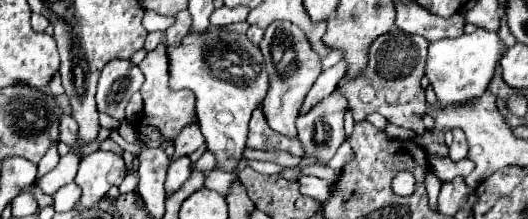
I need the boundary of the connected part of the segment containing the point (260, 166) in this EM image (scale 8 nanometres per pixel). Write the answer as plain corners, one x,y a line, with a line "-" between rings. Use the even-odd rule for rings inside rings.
249,160
248,165
255,171
266,175
281,173
284,170
283,167
272,162

